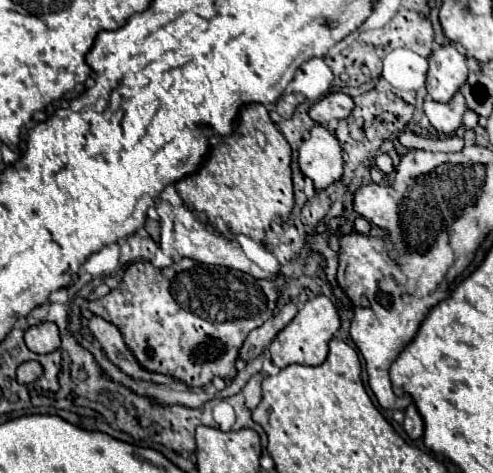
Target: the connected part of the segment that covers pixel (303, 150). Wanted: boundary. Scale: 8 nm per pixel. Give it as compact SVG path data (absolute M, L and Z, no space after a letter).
M324 124L310 130L310 138L298 150L298 164L304 176L314 180L314 188L326 188L342 178L342 148L334 132Z

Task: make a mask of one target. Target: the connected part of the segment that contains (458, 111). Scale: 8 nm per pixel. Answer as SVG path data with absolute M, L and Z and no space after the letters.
M462 92L454 94L450 102L434 102L430 96L424 98L424 112L430 120L430 124L444 134L452 134L462 124L462 114L466 112L466 102L462 98Z

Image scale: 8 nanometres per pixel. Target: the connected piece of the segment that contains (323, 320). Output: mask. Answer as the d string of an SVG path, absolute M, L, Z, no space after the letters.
M316 296L308 300L298 314L290 320L290 324L278 332L278 336L272 340L268 352L272 362L278 368L286 368L288 364L308 364L308 366L318 366L326 360L328 356L328 342L332 334L340 328L340 318L336 312L336 306L332 304L330 298L326 296Z

